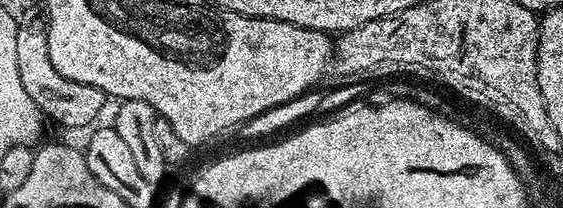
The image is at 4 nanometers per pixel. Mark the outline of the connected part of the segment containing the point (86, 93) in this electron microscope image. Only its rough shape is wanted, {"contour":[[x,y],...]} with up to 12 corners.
{"contour":[[41,19],[18,20],[16,70],[47,121],[89,129],[106,93],[52,66]]}

